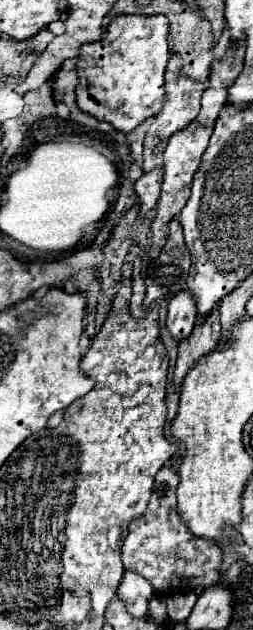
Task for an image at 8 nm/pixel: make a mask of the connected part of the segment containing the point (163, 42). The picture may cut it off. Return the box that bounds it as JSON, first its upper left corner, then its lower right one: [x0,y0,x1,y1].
[75,16,171,134]

